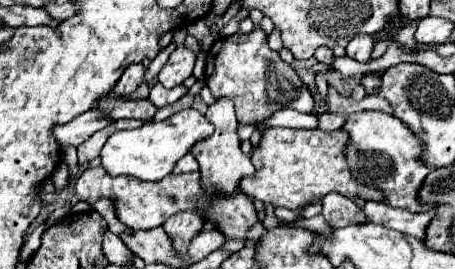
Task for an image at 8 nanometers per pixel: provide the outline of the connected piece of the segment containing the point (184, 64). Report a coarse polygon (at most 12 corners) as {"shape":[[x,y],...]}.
{"shape":[[185,29],[173,31],[177,49],[159,71],[167,89],[193,73],[195,53],[185,47]]}

